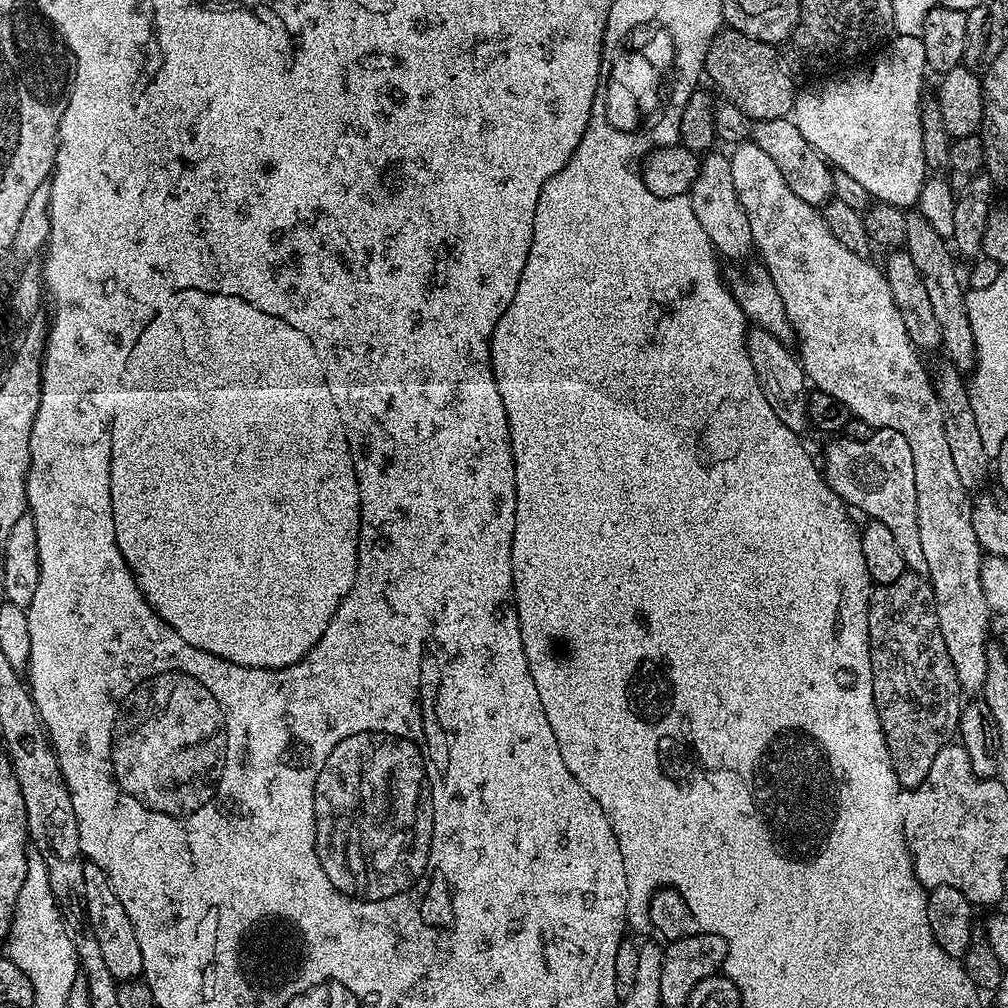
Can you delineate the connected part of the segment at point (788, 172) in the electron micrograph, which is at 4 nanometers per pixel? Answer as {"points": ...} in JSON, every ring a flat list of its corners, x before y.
{"points":[[789,117,757,121,752,128,752,140,773,158,787,186,808,205,821,207,835,195,831,167,820,153,806,142,802,132]]}

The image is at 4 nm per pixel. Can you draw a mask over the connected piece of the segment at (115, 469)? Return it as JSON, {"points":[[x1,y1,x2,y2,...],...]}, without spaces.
{"points":[[187,288,176,292,145,326,122,370,112,419,110,498,114,534,122,558,136,576,148,604,190,646,247,668,285,668,304,657,326,634,342,598,354,586,360,537,360,491,344,423,334,406,326,374,302,330,266,314,250,302,221,292]]}

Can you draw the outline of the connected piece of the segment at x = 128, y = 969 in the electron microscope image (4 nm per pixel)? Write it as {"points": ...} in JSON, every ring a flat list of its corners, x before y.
{"points":[[85,863,84,873,86,874,84,915,91,939,95,940,98,950,102,950,106,967,110,969,110,974,117,982,135,980,144,971,142,950,138,946,138,934,134,934,134,926,122,907,122,902,118,902,118,894,114,894,104,871,96,864]]}

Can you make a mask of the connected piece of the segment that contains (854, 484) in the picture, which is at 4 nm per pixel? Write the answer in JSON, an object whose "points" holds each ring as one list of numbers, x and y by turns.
{"points":[[881,428,873,431,872,436,867,438,866,442,839,438,824,452,822,475,828,481,828,485,840,495,845,505,853,509,856,507,858,511,865,512,865,517,882,522,882,526,890,529,890,534,894,534,894,543,902,554,907,571,927,573,928,567,922,550,922,538,918,538,918,498,914,486,914,454,910,454,910,442,906,442,902,434,889,428]]}

